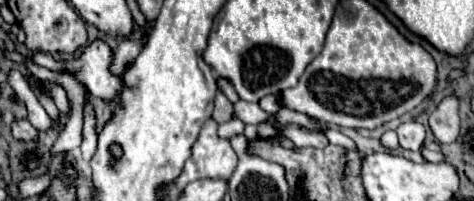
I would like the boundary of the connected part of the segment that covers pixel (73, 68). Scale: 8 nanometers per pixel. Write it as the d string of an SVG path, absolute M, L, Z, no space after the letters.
M94 40L82 48L80 58L72 60L56 60L48 52L32 54L32 60L52 72L68 72L76 80L80 80L88 92L104 102L114 102L124 90L126 84L120 76L110 72L110 64L114 58L114 50L108 42Z

